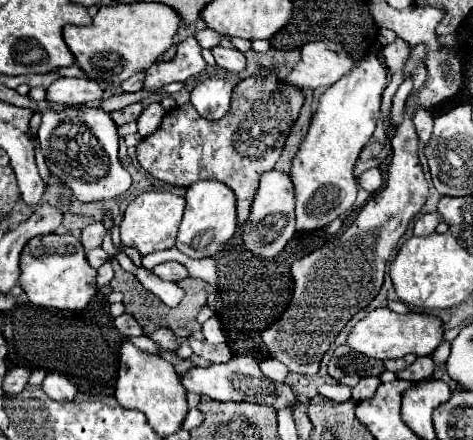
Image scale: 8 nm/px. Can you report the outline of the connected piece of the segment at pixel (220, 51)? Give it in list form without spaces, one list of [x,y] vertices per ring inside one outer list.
[[[213,47],[211,49],[215,63],[227,71],[243,71],[245,69],[245,55],[237,49],[227,49],[227,47]]]

